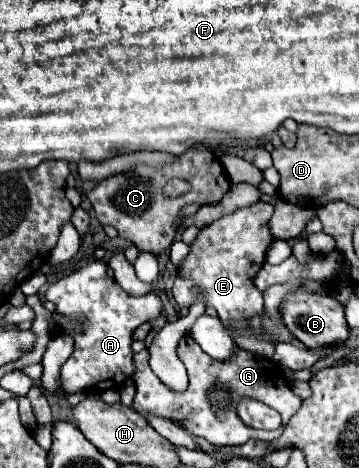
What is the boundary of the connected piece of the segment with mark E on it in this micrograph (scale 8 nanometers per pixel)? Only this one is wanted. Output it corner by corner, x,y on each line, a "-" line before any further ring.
255,202
253,206
239,208
229,216
199,230
197,240
191,244
189,256
181,262
173,284
173,300
179,308
191,306
195,300
209,302
223,322
249,318
263,312
263,294
255,288
253,278
265,262
267,248
273,242
269,220
273,204

